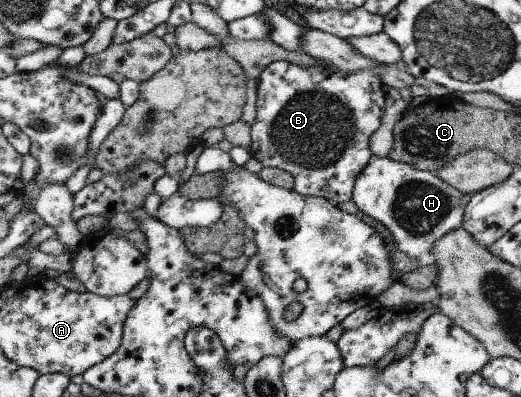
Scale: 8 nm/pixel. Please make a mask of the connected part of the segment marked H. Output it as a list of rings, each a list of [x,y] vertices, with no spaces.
[[[372,157],[354,181],[351,200],[358,211],[384,226],[392,236],[396,250],[410,259],[428,260],[434,243],[462,226],[469,197],[462,196],[429,172],[413,169],[387,157]]]

